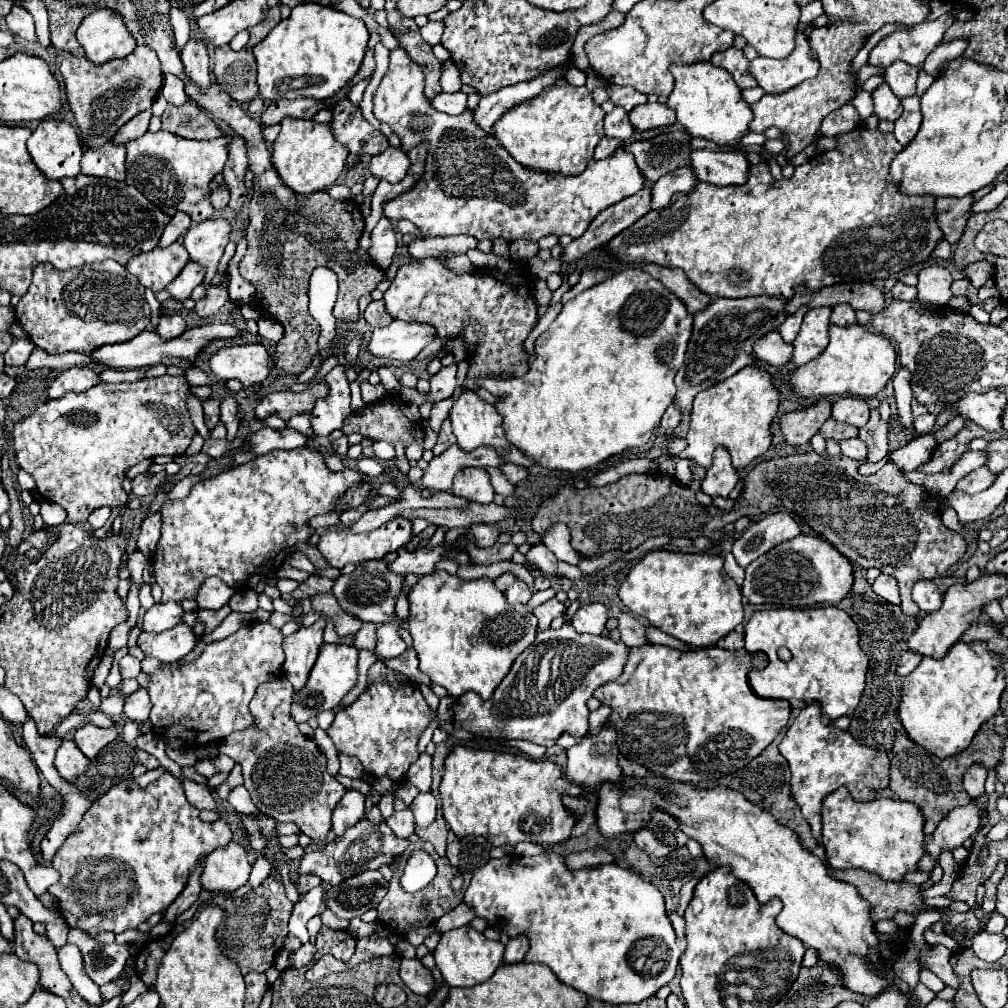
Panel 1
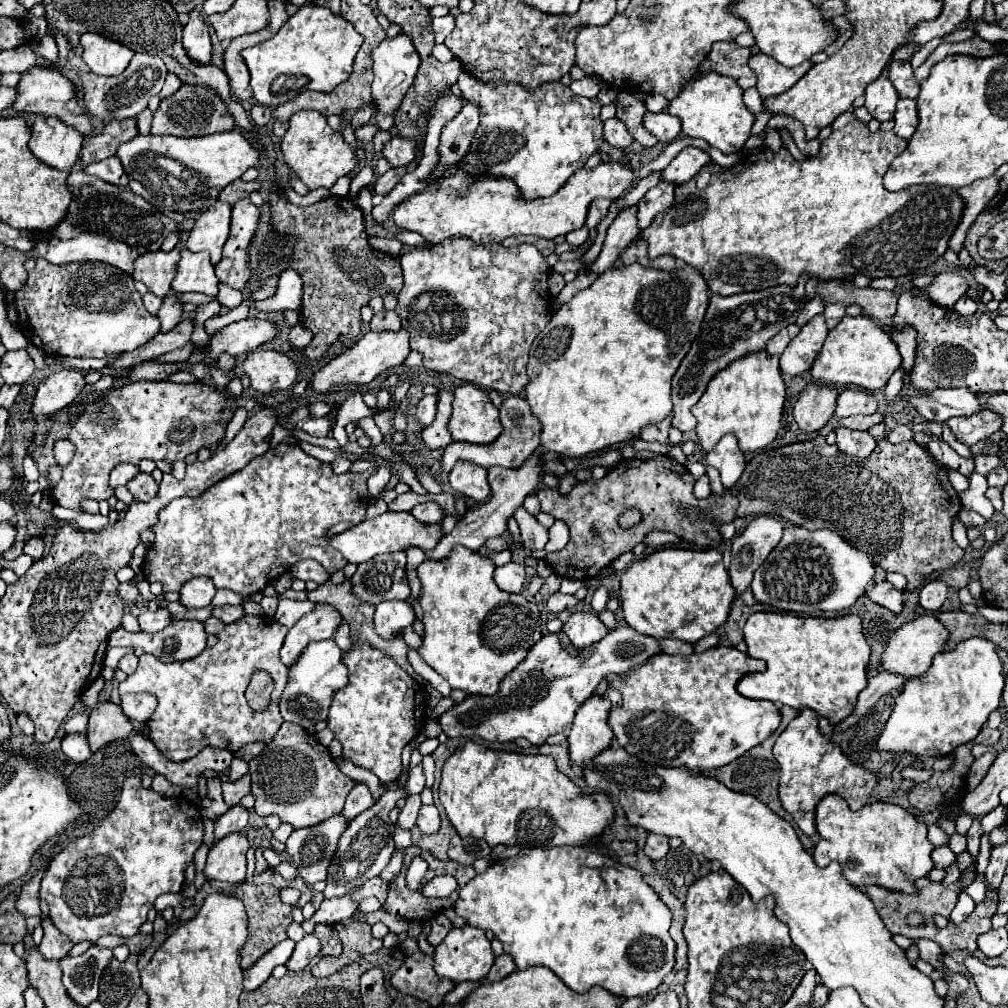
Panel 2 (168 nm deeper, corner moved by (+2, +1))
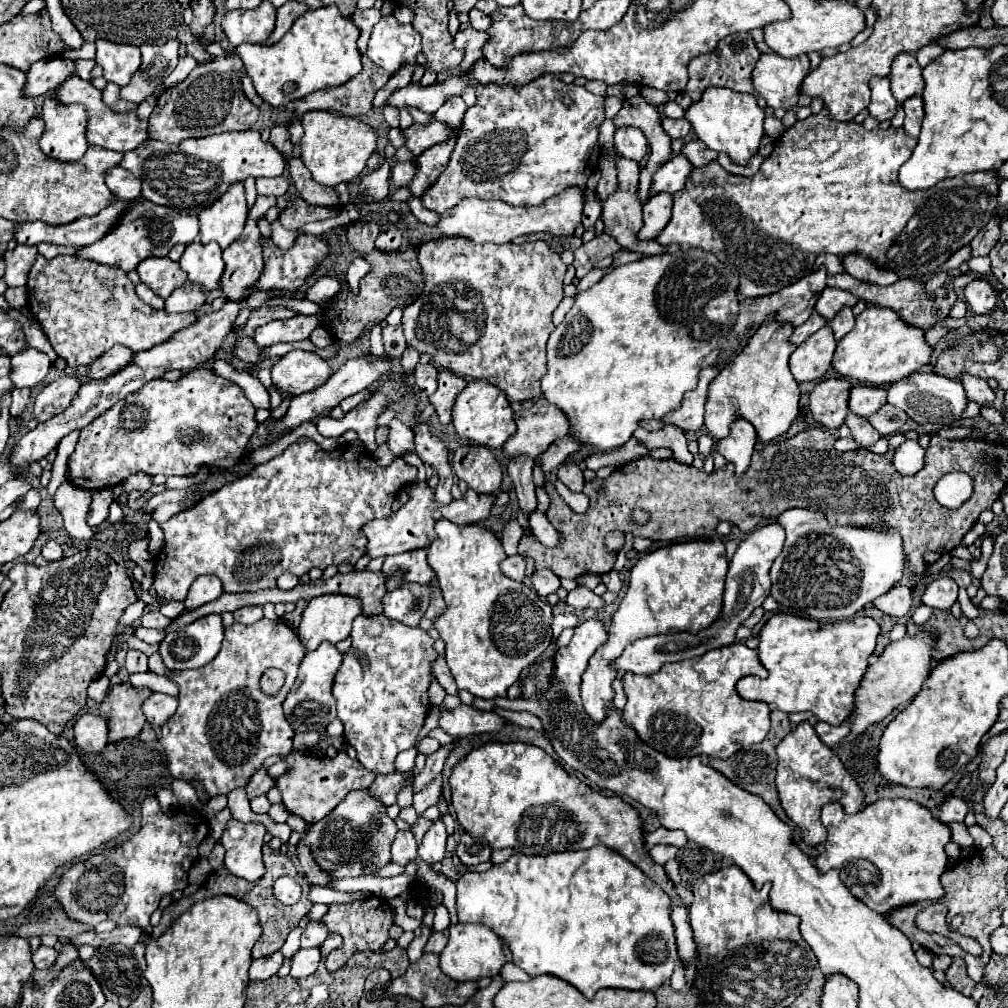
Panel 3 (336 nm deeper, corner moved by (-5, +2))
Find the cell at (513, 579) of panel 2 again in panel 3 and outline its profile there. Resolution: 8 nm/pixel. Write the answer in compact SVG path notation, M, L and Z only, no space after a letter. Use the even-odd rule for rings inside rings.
M520 554L506 558L506 560L500 564L500 568L502 568L502 572L504 572L508 578L512 578L512 580L516 580L516 582L524 582L526 562L524 562L524 558L522 558Z

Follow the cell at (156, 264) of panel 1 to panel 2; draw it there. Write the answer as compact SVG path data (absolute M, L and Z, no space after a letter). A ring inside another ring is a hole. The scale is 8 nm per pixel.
M173 249L169 253L165 251L155 251L141 255L135 261L135 271L133 279L145 283L145 287L157 295L165 297L171 293L171 281L177 273L177 261L179 261L179 249Z

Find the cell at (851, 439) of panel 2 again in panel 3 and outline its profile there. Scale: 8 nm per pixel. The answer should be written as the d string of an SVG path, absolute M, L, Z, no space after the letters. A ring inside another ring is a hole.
M848 414L846 416L846 426L850 428L850 432L852 432L852 438L856 440L856 444L860 446L860 448L870 448L870 446L874 446L878 440L880 440L880 434L868 424L868 420L866 418L862 418L862 416L856 416L856 414Z

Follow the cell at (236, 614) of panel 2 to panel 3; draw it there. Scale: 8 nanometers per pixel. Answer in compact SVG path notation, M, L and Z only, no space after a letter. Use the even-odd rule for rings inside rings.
M248 606L248 608L238 608L234 612L234 622L240 624L254 624L262 618L262 606Z

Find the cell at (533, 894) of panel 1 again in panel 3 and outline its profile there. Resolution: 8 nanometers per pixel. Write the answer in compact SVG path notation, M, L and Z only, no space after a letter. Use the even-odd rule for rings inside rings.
M596 846L590 850L580 850L580 852L558 852L558 854L546 854L546 856L524 856L512 854L506 862L492 866L490 870L482 874L462 874L456 880L456 900L458 900L458 920L460 922L470 922L470 924L484 924L492 928L498 936L506 938L508 948L512 952L512 962L522 968L530 976L540 976L540 974L552 974L558 976L570 984L574 984L586 998L592 998L600 988L626 988L626 990L654 990L668 982L672 976L674 964L678 962L678 948L676 948L676 936L674 936L674 924L670 918L670 898L662 892L658 884L654 884L640 868L632 866L626 858L622 858L618 852L606 848L606 846Z

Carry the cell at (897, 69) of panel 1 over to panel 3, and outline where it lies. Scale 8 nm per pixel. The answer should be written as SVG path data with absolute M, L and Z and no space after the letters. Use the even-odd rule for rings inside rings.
M902 54L894 60L892 72L890 72L890 84L892 94L902 104L904 100L922 94L924 80L922 80L922 68L916 62L914 54Z

